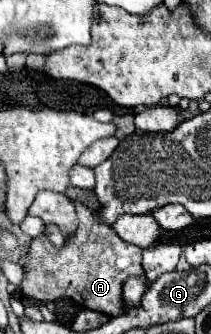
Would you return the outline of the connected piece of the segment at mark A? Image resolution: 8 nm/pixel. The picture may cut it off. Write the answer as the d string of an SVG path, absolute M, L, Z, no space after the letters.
M72 202L78 216L78 228L72 238L66 238L62 248L56 248L46 234L40 234L30 244L28 266L24 268L24 280L20 284L20 294L38 302L54 302L60 298L72 298L84 308L104 312L106 316L120 316L124 306L122 286L128 278L144 278L142 250L134 244L124 242L114 234L114 230L102 222L100 214L84 206L82 202Z

